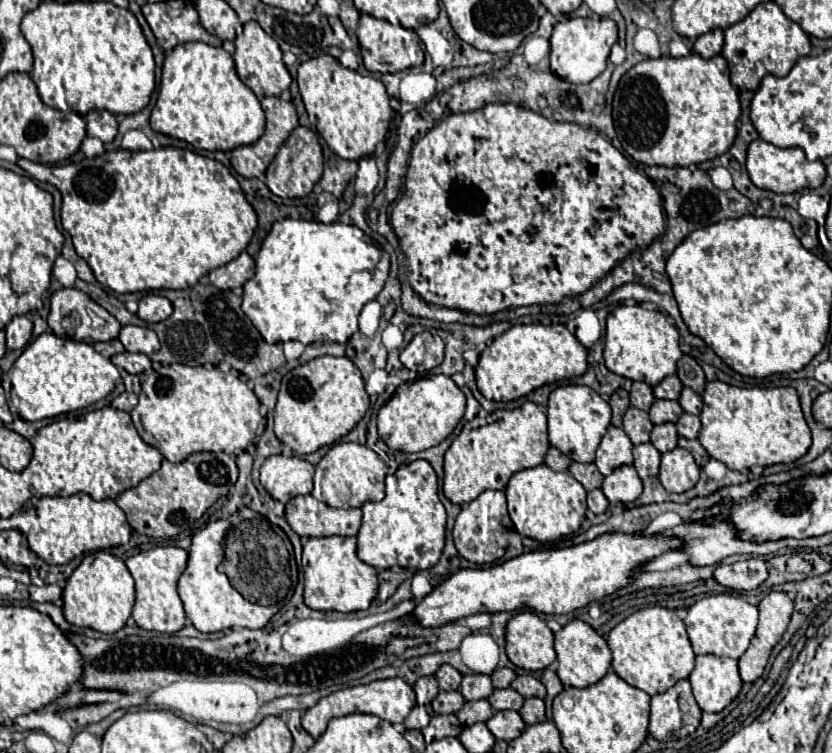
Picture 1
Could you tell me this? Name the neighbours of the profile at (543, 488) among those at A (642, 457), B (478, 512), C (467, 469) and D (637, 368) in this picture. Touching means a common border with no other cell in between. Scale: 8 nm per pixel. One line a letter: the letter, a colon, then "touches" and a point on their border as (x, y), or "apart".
A: apart
B: touches (507, 509)
C: touches (521, 470)
D: apart

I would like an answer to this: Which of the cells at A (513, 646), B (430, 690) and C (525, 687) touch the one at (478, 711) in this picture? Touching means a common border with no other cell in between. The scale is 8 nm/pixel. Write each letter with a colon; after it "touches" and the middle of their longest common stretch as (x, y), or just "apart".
A: apart
B: apart
C: apart

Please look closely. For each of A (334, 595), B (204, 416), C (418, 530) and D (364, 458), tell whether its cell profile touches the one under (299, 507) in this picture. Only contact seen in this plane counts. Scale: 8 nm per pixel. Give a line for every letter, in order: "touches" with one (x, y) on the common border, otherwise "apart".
A: touches (330, 536)
B: apart
C: touches (361, 521)
D: touches (332, 506)

